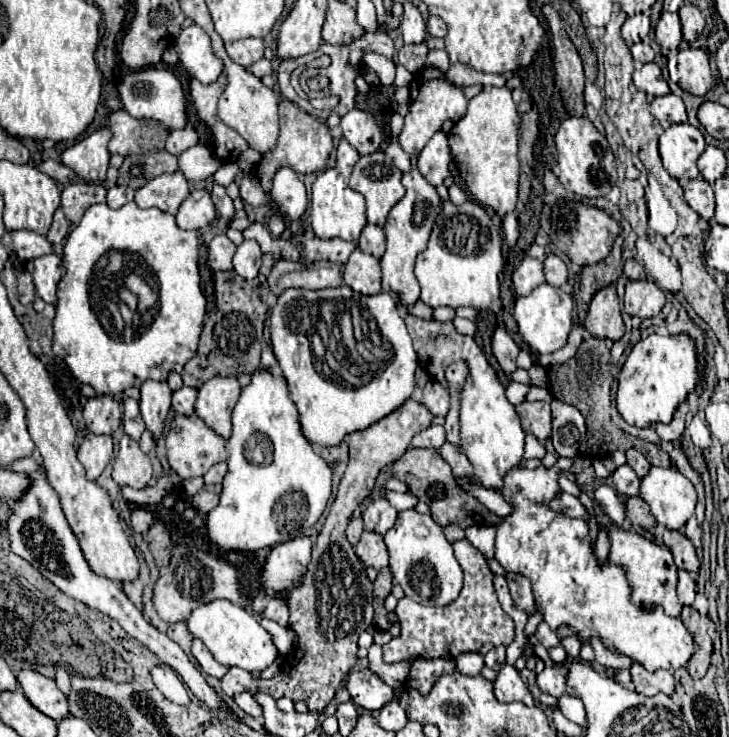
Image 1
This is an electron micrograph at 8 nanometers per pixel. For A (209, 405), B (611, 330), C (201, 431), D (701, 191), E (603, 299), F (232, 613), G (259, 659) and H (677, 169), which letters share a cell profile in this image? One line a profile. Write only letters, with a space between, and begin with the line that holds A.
A
B E
C
D
F G
H

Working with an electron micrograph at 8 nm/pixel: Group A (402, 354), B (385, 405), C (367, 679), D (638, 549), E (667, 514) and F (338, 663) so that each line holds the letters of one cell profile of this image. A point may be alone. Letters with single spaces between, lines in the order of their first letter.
A B
C
D
E
F

